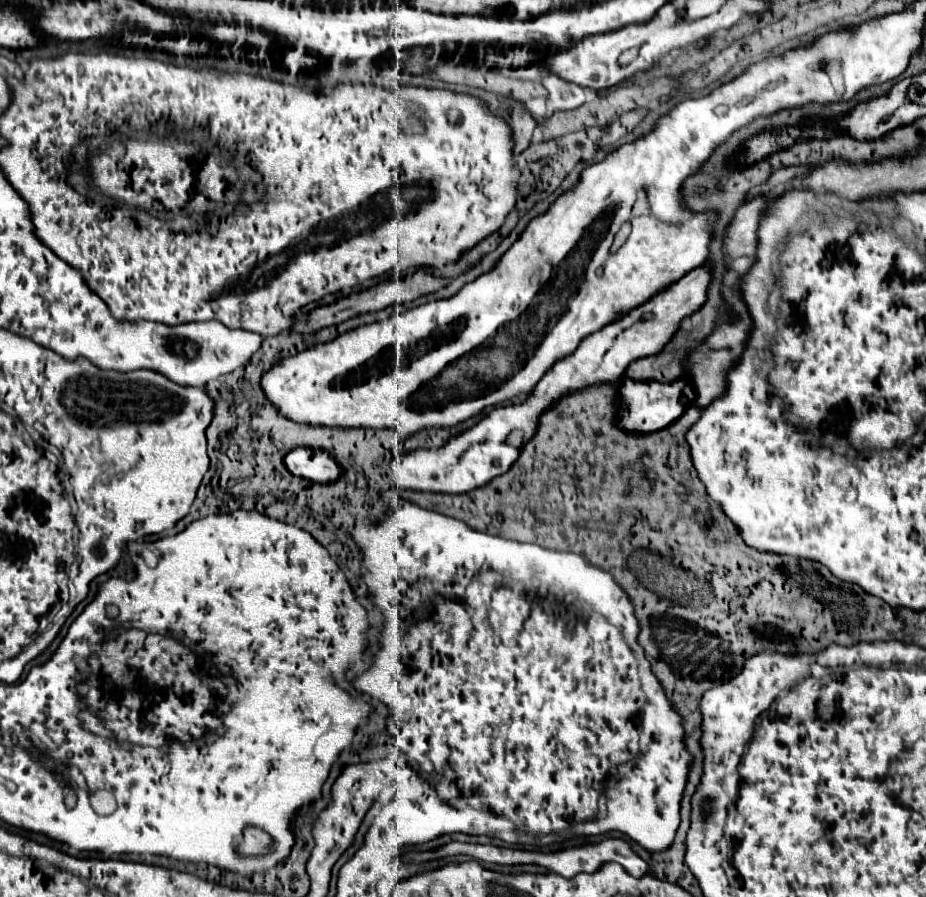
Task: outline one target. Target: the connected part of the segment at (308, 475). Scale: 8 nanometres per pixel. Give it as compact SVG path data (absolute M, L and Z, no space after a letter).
M300 446L288 452L288 456L284 458L284 464L294 476L302 476L306 480L320 482L320 484L334 482L342 474L342 468L334 460L334 456L322 448L302 448Z

